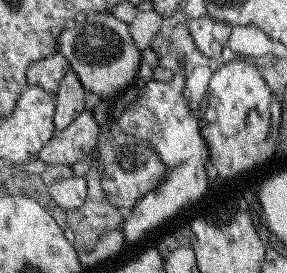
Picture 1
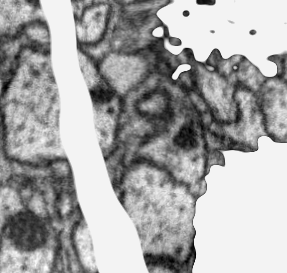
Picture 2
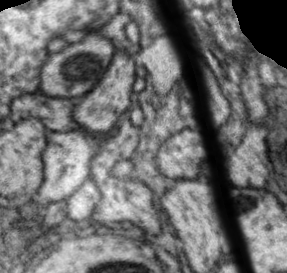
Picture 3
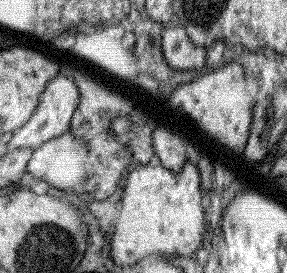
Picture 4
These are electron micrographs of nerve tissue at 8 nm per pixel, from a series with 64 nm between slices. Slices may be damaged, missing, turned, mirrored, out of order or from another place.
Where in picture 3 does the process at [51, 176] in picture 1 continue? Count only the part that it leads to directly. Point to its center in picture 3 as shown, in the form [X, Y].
[54, 215]

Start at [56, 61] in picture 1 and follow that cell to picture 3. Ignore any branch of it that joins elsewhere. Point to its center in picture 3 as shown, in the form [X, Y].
[54, 111]

